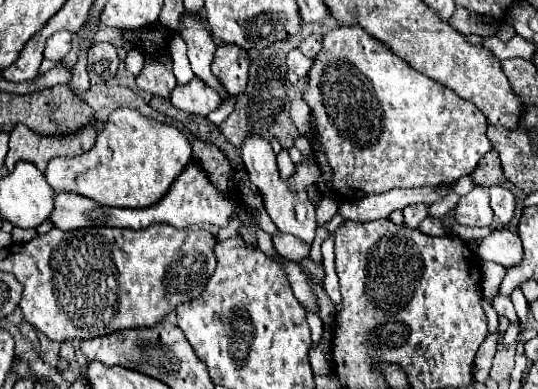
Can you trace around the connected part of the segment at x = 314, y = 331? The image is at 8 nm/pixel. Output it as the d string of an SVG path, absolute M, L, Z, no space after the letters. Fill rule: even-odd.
M307 314L307 322L309 322L312 342L317 344L323 330L323 322L319 320L319 314Z

